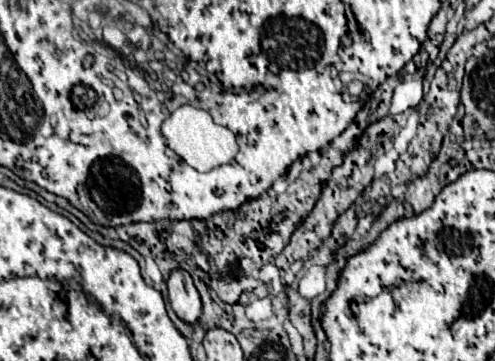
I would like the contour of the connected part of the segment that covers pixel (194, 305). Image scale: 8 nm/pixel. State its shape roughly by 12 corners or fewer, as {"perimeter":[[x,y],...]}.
{"perimeter":[[184,270],[168,278],[176,316],[188,324],[202,316],[202,302]]}

